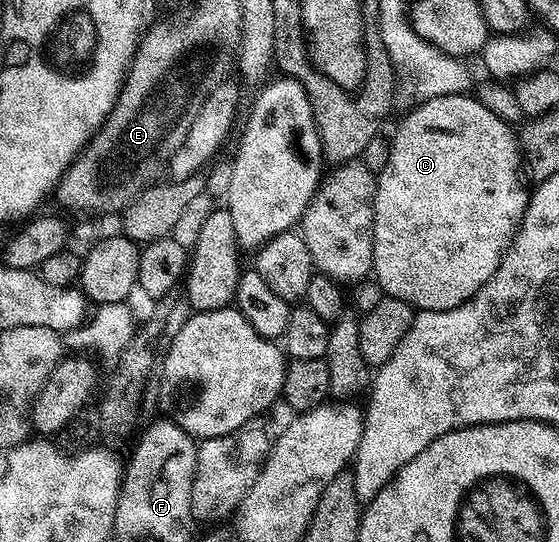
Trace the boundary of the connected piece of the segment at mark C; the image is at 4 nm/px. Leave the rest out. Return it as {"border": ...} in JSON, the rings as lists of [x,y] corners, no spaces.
{"border":[[[471,94],[462,95],[434,95],[425,98],[405,117],[396,131],[396,136],[390,139],[390,161],[386,161],[386,169],[378,173],[376,180],[376,196],[374,197],[374,221],[372,222],[372,271],[374,279],[380,282],[385,296],[401,299],[411,303],[413,308],[420,311],[445,311],[462,305],[498,269],[502,257],[508,252],[512,239],[520,229],[520,222],[528,208],[530,198],[529,188],[524,188],[520,180],[522,171],[522,148],[518,142],[518,135],[513,124],[500,119],[490,109],[480,104]]]}

